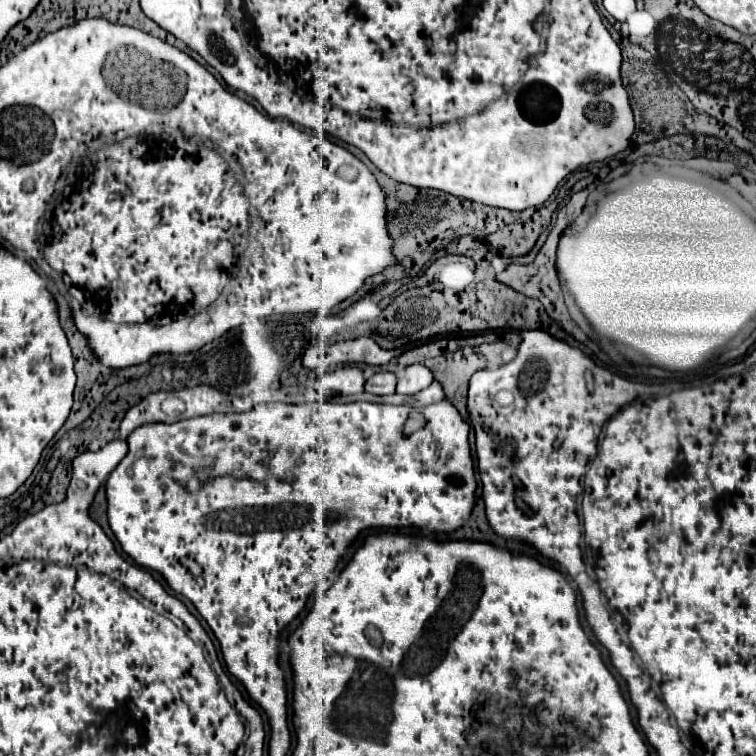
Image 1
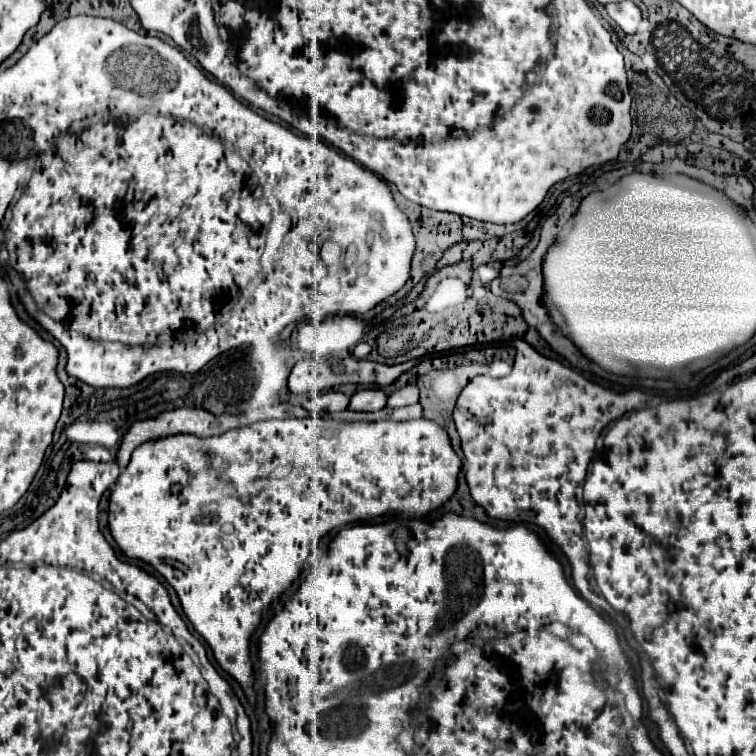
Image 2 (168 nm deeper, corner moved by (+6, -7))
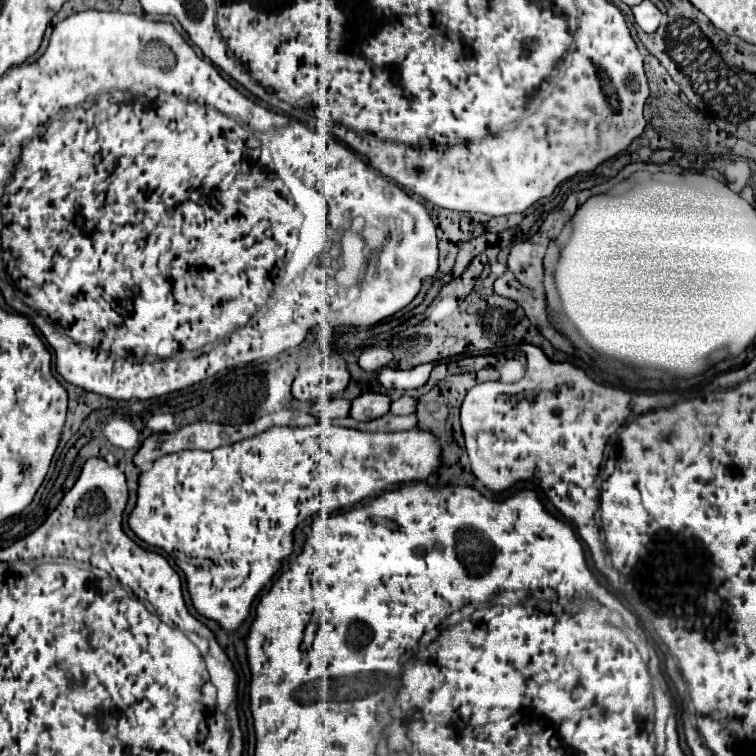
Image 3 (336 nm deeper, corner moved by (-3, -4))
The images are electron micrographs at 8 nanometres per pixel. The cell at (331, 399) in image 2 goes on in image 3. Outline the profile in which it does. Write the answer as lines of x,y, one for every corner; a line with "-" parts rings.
329,398
329,400
317,400
311,406
311,414
317,416
319,420
335,420
335,418
345,418
349,414
351,404
343,398

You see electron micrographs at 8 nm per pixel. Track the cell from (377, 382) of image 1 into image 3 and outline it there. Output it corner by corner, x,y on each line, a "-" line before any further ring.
367,392
351,402
349,416
359,420
359,422
369,422
369,420
375,420
379,416
385,416
389,412
389,404
391,404
391,400
387,394

